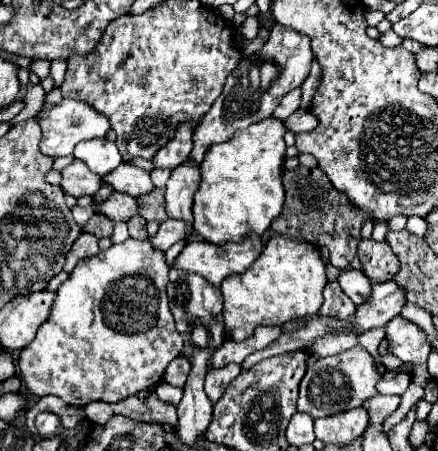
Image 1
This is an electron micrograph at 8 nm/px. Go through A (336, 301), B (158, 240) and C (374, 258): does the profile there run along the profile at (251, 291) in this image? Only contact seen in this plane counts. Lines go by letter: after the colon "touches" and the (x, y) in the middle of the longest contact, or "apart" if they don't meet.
A: touches (322, 299)
B: apart
C: apart

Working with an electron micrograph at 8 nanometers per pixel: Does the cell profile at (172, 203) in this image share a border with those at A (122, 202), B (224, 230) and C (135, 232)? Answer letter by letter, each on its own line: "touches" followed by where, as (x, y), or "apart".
A: apart
B: touches (193, 194)
C: apart

